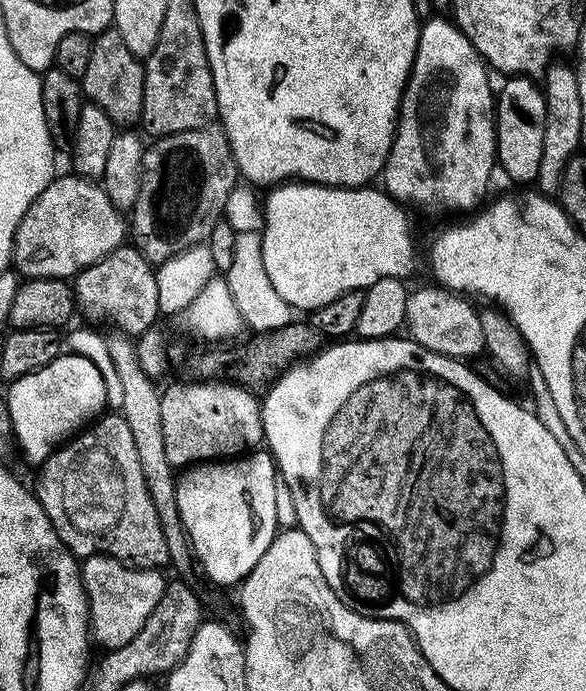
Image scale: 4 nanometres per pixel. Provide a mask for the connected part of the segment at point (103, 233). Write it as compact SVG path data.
M75 174L67 175L57 175L49 182L46 190L42 190L42 194L38 194L36 201L26 210L18 226L12 243L11 263L21 277L30 280L34 278L68 280L75 277L83 268L89 268L99 260L105 260L113 250L125 243L126 216L116 207L112 197L95 180L88 180Z

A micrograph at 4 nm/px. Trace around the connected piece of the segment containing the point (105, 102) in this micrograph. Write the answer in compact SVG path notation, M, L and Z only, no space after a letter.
M114 30L95 37L88 61L84 64L82 92L91 103L97 104L118 126L136 126L141 123L142 98L144 97L144 65L126 46L122 34Z

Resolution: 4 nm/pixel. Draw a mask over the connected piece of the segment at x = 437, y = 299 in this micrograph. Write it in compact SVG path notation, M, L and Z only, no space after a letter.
M436 284L418 290L413 289L406 302L407 333L423 348L453 359L468 360L470 356L481 355L485 338L482 333L480 313L477 307L471 304L473 303L463 295Z

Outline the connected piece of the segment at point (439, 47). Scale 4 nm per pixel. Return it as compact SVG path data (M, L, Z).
M451 19L424 20L420 29L420 41L416 57L412 63L412 73L408 75L408 84L404 87L404 96L400 100L400 114L396 122L396 134L392 137L392 149L384 163L382 173L383 191L401 205L413 204L416 208L445 208L448 212L468 212L481 207L484 195L488 192L488 183L492 180L492 168L497 167L496 158L496 121L494 119L494 88L488 85L488 72L483 60L474 50L474 46L462 35Z

